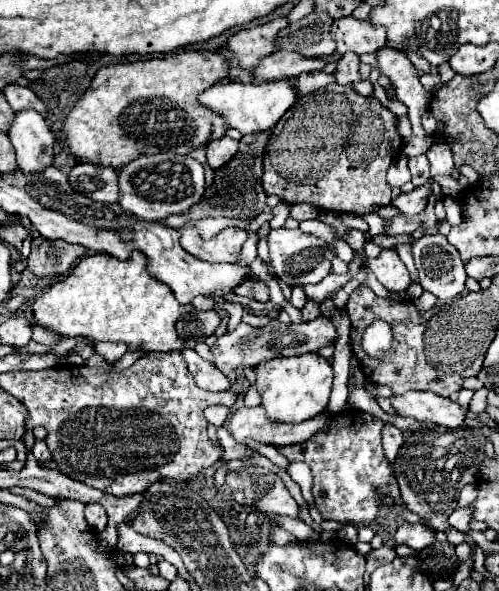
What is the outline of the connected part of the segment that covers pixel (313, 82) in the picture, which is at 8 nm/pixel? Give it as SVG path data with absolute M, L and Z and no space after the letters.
M311 71L311 73L303 73L295 79L289 79L291 87L295 87L295 91L299 91L299 95L307 95L311 91L317 91L317 89L329 85L331 81L335 81L335 75L327 75L323 71Z

